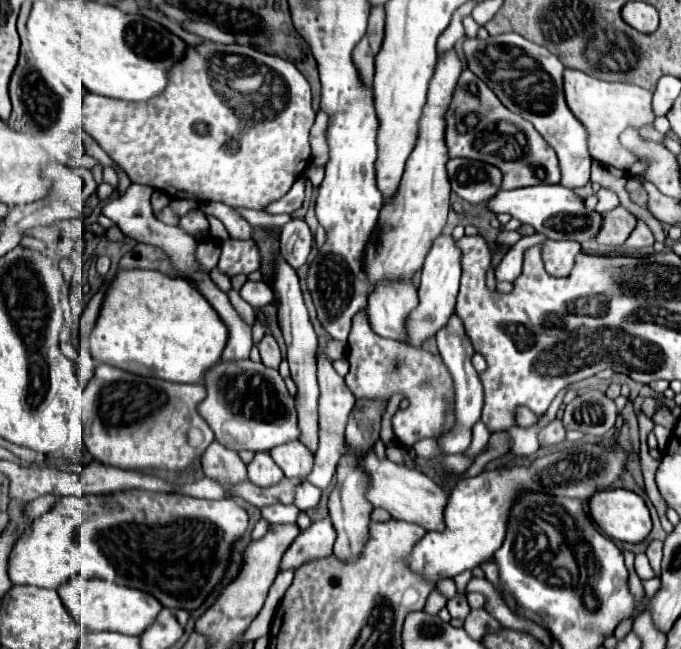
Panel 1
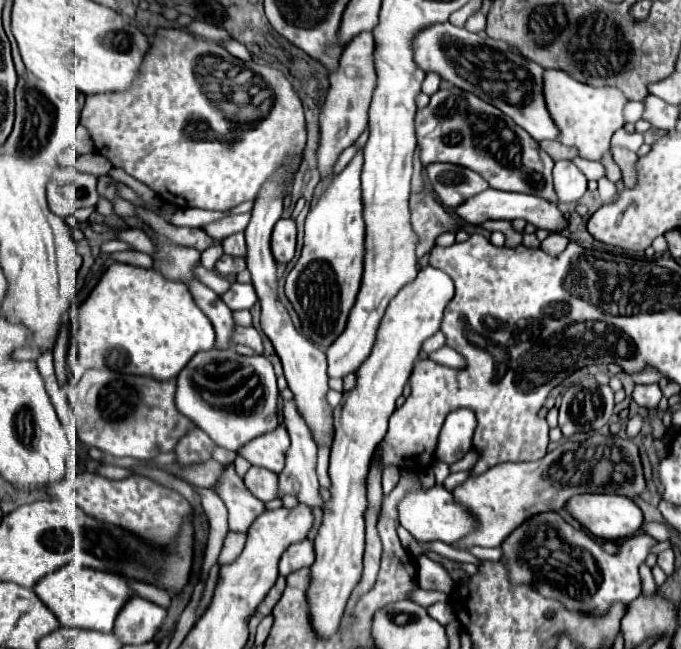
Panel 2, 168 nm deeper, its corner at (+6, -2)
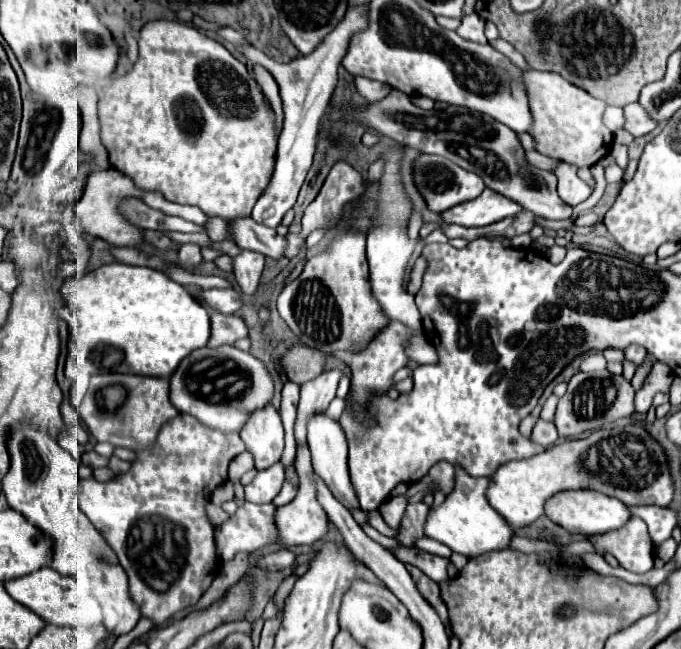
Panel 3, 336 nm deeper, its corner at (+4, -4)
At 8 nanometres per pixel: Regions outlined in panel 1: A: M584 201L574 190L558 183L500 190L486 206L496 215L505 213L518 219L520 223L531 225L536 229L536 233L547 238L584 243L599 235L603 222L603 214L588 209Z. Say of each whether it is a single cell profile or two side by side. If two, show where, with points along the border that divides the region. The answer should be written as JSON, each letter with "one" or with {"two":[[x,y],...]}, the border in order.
{"A":"one"}

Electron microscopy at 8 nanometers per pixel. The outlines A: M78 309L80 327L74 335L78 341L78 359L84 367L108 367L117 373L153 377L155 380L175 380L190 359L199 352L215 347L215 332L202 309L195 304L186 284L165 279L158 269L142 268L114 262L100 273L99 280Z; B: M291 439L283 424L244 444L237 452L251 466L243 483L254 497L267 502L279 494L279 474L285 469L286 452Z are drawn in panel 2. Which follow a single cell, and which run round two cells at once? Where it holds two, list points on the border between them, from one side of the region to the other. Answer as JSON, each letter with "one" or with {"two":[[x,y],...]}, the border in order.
{"A":"one","B":{"two":[[251,466],[262,466],[278,474]]}}

